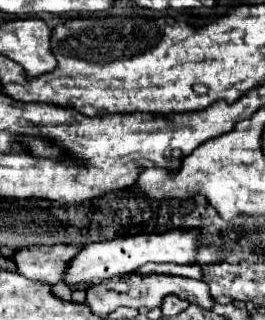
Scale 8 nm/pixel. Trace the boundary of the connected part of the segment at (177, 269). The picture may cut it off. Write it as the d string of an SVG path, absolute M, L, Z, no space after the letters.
M147 263L139 269L135 270L133 273L139 273L139 275L148 275L150 273L157 273L157 274L166 274L166 275L175 275L175 276L182 276L193 278L197 280L202 279L202 271L201 267L194 264L174 264L174 263Z

